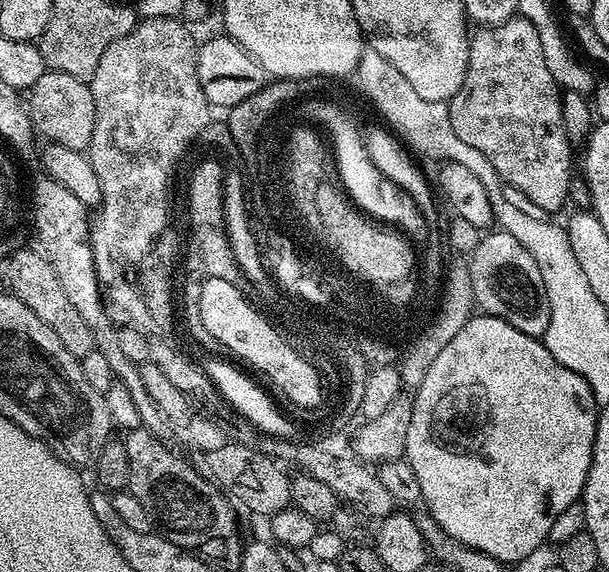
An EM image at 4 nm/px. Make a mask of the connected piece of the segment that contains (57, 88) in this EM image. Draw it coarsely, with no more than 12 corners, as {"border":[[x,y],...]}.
{"border":[[46,70],[29,89],[34,131],[86,153],[88,81]]}

